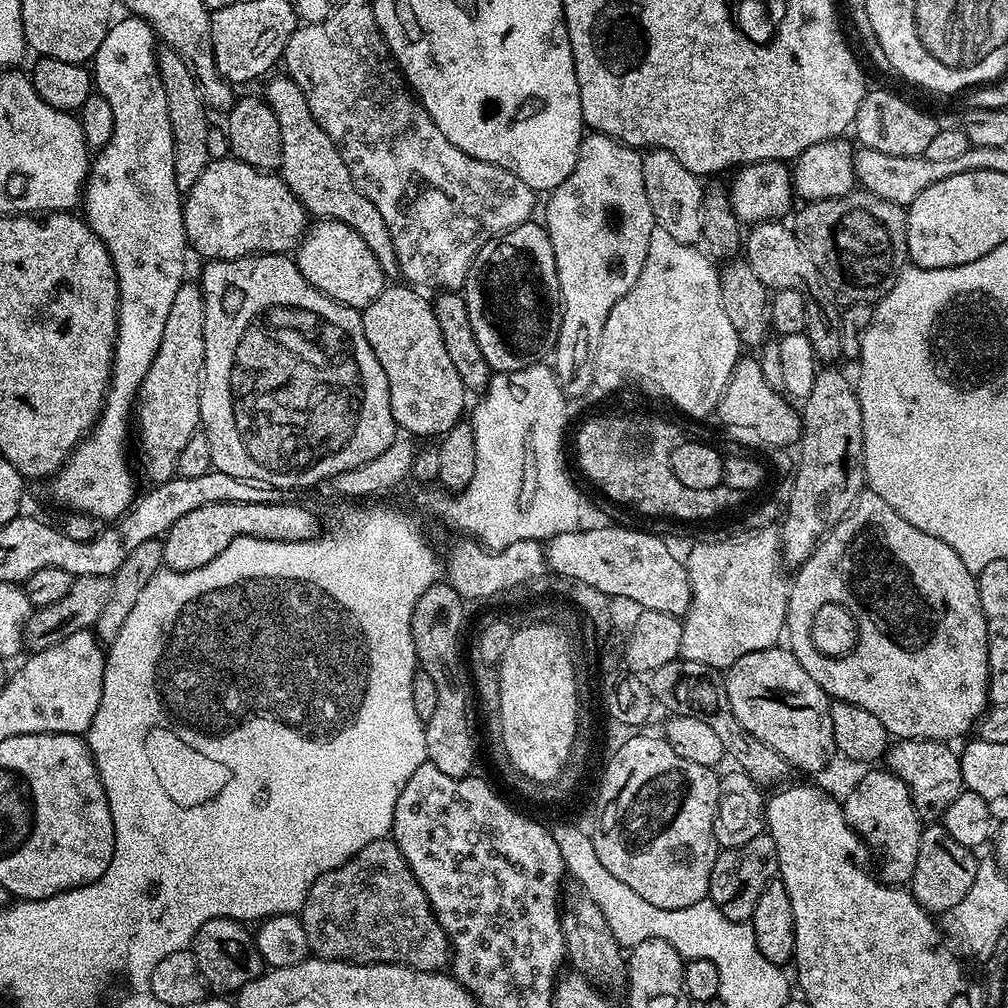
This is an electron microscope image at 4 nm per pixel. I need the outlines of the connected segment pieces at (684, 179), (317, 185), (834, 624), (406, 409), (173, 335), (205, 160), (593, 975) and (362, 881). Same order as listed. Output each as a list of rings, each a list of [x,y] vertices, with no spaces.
[[[650,148],[642,156],[642,182],[646,186],[646,198],[650,198],[650,210],[656,219],[656,227],[666,230],[674,242],[699,245],[702,240],[702,194],[704,184],[674,154],[661,148]]]
[[[275,76],[267,81],[269,84],[262,91],[262,99],[274,112],[274,118],[278,120],[278,134],[282,134],[280,179],[313,217],[344,222],[350,230],[355,230],[362,237],[362,242],[374,250],[374,258],[378,258],[378,266],[382,266],[385,277],[399,277],[398,254],[386,222],[382,214],[378,214],[378,206],[367,200],[362,190],[358,190],[350,178],[350,170],[346,170],[346,162],[342,162],[342,154],[338,154],[334,142],[330,142],[330,134],[326,134],[326,130],[322,130],[310,114],[310,106],[291,76]]]
[[[865,490],[854,502],[851,510],[842,517],[831,532],[820,541],[819,546],[810,554],[810,558],[795,569],[788,589],[788,619],[786,621],[787,647],[802,662],[802,670],[822,686],[822,690],[833,701],[850,702],[870,710],[882,726],[886,726],[889,737],[901,740],[938,740],[952,742],[955,736],[967,737],[968,731],[977,727],[978,721],[989,707],[988,698],[988,623],[980,601],[980,586],[977,577],[966,570],[966,562],[954,554],[942,538],[910,526],[894,506],[889,506],[883,498],[878,498],[871,490]]]
[[[385,286],[382,294],[374,298],[362,310],[360,321],[366,334],[366,342],[370,342],[370,350],[374,350],[374,358],[382,366],[386,374],[386,382],[390,386],[390,410],[396,419],[397,429],[404,428],[409,437],[436,436],[443,437],[453,426],[461,423],[464,412],[464,396],[466,389],[462,378],[458,378],[458,370],[454,370],[454,362],[450,362],[450,354],[446,354],[446,346],[442,342],[442,330],[438,330],[438,318],[434,318],[432,300],[421,294],[415,287],[392,288]]]
[[[185,282],[181,284],[178,294],[174,294],[174,303],[170,306],[170,314],[166,314],[166,330],[162,334],[162,342],[158,346],[158,354],[154,354],[154,362],[150,366],[150,370],[146,374],[146,378],[140,387],[140,395],[136,401],[134,409],[134,428],[140,431],[140,460],[144,463],[144,472],[152,479],[153,485],[161,484],[172,479],[176,475],[176,463],[182,450],[186,447],[186,442],[190,442],[190,438],[201,427],[200,423],[200,381],[204,374],[204,331],[206,330],[206,306],[204,305],[204,293],[200,290],[199,283]]]
[[[167,46],[161,47],[156,61],[160,67],[160,81],[166,90],[166,98],[168,99],[170,130],[174,134],[176,185],[181,194],[186,194],[194,186],[194,182],[198,182],[202,170],[210,162],[206,150],[206,138],[210,127],[209,113],[205,109],[204,99],[200,97],[200,88],[196,84],[196,80],[189,74],[188,68],[182,62],[182,58],[178,58],[174,49]]]
[[[575,894],[563,901],[560,921],[564,935],[564,950],[566,960],[575,971],[588,979],[601,990],[608,988],[623,989],[626,984],[626,952],[620,943],[610,934],[610,926],[602,915],[602,910],[590,902],[583,894]]]
[[[391,838],[375,840],[370,842],[370,846],[362,846],[362,850],[358,850],[358,854],[351,856],[342,866],[338,866],[332,872],[322,874],[318,878],[318,882],[314,882],[314,886],[310,886],[310,894],[306,898],[304,907],[300,909],[298,918],[306,930],[309,949],[321,960],[344,960],[347,964],[405,964],[408,968],[417,968],[423,972],[439,972],[447,969],[450,964],[450,949],[446,934],[442,930],[438,918],[432,913],[426,894],[422,890],[422,886],[418,886],[406,858],[402,858],[402,850],[398,850],[396,841]]]

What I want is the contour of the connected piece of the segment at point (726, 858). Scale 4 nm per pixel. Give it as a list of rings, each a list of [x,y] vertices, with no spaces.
[[[767,834],[750,838],[746,846],[726,848],[717,855],[714,870],[710,870],[707,899],[718,906],[718,910],[722,910],[726,918],[741,922],[751,921],[754,906],[758,906],[758,898],[762,898],[762,890],[766,890],[766,886],[777,879],[779,871],[778,850],[774,838]]]

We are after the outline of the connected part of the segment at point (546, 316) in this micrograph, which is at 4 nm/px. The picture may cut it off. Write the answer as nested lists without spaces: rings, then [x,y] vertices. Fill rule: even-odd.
[[[529,222],[510,230],[506,235],[494,238],[478,250],[470,270],[466,274],[466,282],[462,289],[462,295],[466,302],[466,310],[470,314],[470,326],[474,330],[474,338],[478,338],[478,347],[482,350],[482,358],[492,367],[493,373],[513,372],[522,370],[531,364],[539,364],[545,359],[544,355],[551,353],[556,347],[556,339],[560,333],[560,287],[558,286],[558,266],[554,258],[554,246],[548,237],[548,229],[540,222]]]

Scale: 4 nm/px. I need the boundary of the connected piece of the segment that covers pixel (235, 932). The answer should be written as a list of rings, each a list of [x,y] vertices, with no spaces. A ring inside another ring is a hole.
[[[210,918],[198,926],[198,934],[194,934],[190,951],[198,962],[198,970],[202,974],[205,984],[216,994],[236,994],[246,982],[254,982],[266,970],[264,959],[260,957],[260,951],[256,945],[256,937],[251,931],[247,932],[245,925],[238,920],[230,918]]]

